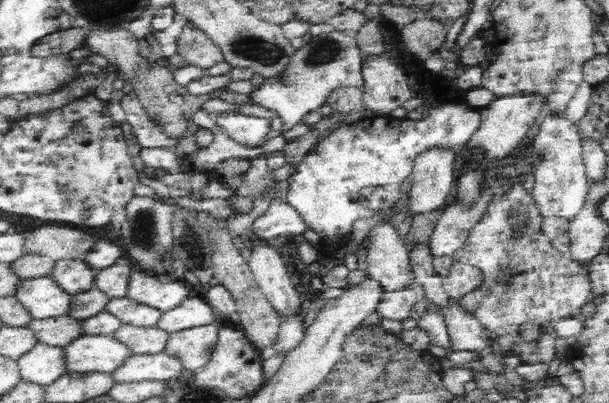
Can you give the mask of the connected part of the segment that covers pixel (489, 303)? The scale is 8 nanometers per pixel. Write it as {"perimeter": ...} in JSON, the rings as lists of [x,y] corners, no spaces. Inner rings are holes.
{"perimeter":[[[523,184],[516,185],[504,196],[497,196],[492,203],[485,219],[471,230],[464,246],[454,253],[456,261],[482,269],[485,276],[485,281],[479,289],[458,300],[464,304],[464,308],[474,310],[476,318],[488,330],[496,332],[496,340],[499,341],[501,349],[509,354],[510,347],[520,337],[518,326],[521,323],[534,321],[542,325],[546,321],[554,323],[575,315],[581,305],[588,301],[588,295],[592,293],[592,281],[587,269],[581,267],[576,260],[560,254],[550,241],[545,240],[541,230],[543,218]]]}

